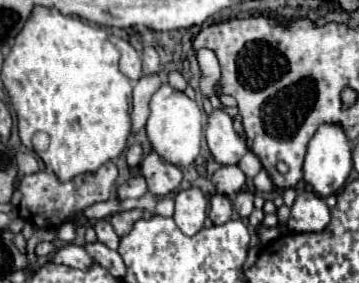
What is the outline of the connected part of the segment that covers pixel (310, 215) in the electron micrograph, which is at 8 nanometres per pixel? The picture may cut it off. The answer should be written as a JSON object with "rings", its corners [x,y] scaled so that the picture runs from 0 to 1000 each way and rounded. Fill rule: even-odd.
{"rings":[[[869,678],[830,686],[808,770],[797,784],[808,820],[891,820],[919,784],[919,742],[908,707],[886,700]]]}

